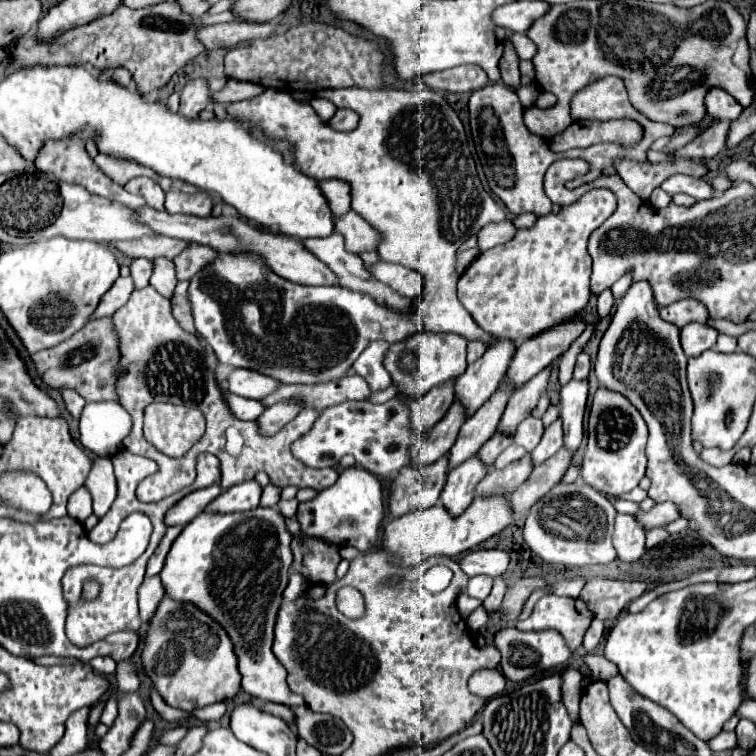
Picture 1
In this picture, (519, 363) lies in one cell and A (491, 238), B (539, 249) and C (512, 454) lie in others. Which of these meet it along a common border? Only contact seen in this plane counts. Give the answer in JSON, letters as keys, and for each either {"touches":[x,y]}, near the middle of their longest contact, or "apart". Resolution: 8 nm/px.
{"A":"apart","B":{"touches":[549,328]},"C":"apart"}

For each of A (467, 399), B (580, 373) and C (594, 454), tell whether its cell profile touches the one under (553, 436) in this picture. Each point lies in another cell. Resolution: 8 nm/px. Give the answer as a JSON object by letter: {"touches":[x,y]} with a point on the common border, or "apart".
{"A":"apart","B":"apart","C":"apart"}

